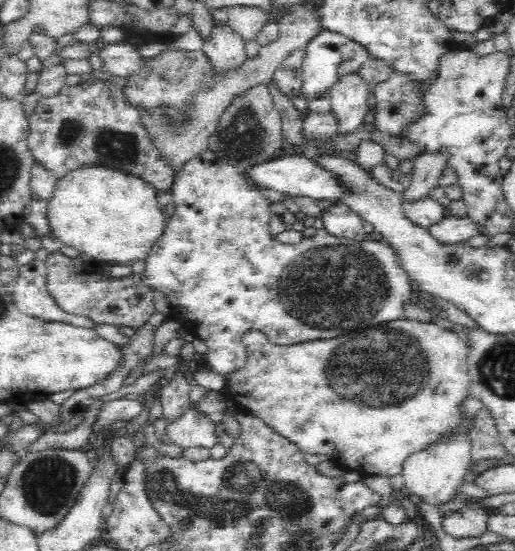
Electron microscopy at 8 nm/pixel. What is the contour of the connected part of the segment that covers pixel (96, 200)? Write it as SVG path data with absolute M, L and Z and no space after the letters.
M105 167L71 171L56 181L53 197L47 204L52 236L97 263L131 267L133 261L146 261L168 219L157 202L157 193L144 179Z

